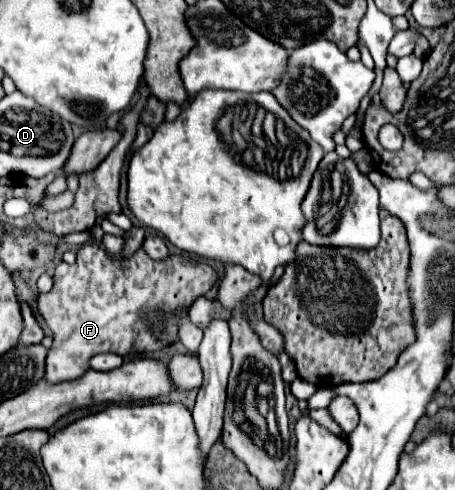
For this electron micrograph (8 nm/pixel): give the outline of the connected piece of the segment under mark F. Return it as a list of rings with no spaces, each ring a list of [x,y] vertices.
[[[90,242],[90,244],[84,244],[84,246],[78,250],[78,256],[76,256],[76,262],[74,262],[74,264],[60,262],[60,264],[56,266],[56,270],[54,270],[54,288],[52,288],[48,294],[40,294],[40,296],[38,296],[40,314],[44,316],[48,328],[50,328],[52,334],[54,334],[54,344],[52,344],[52,348],[48,350],[48,358],[46,358],[46,376],[44,376],[44,378],[46,378],[48,382],[52,382],[52,384],[54,384],[54,382],[66,382],[66,380],[76,380],[76,378],[80,378],[80,376],[88,370],[90,358],[96,356],[96,354],[102,354],[102,352],[114,352],[114,354],[120,354],[120,356],[126,356],[126,354],[136,356],[136,354],[144,354],[144,352],[156,352],[156,350],[162,350],[162,348],[174,344],[174,342],[178,340],[178,320],[172,320],[172,318],[176,318],[176,314],[178,314],[180,308],[190,308],[190,304],[192,304],[196,298],[204,296],[204,294],[216,284],[216,280],[218,280],[218,274],[214,272],[212,266],[208,266],[206,262],[192,260],[192,258],[188,258],[188,256],[178,256],[178,254],[174,254],[174,256],[168,256],[166,260],[154,262],[154,260],[140,248],[140,250],[136,250],[136,254],[134,254],[132,258],[126,258],[126,260],[110,260],[110,258],[106,256],[104,248],[100,248],[98,244],[92,244],[92,242]]]

